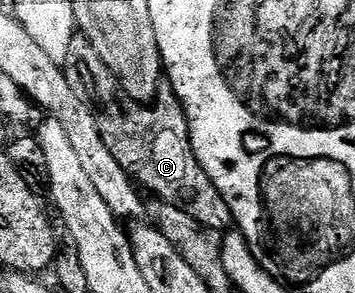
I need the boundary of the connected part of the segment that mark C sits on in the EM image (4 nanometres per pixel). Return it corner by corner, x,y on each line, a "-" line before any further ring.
76,33
73,41
69,41
69,57
65,57
61,66
69,88
95,112
97,128
109,152
140,188
148,187
154,198
185,209
189,217
215,231
223,233
232,226
231,210
225,205
225,197
221,197
217,185
213,185
209,173
201,169
193,153
191,126
175,94
167,89
160,90
152,107
142,107
138,98
125,94
105,61
97,57
97,49
93,49
82,33

